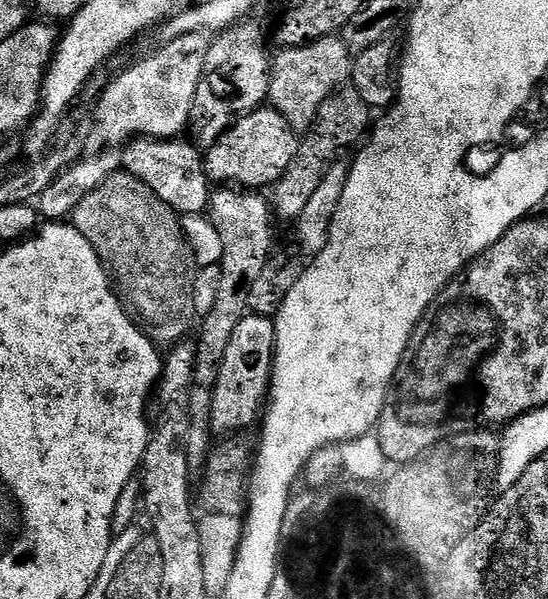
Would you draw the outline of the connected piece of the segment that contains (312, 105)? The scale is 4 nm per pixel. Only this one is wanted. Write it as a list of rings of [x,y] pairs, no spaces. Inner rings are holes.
[[[341,37],[321,38],[319,42],[313,42],[308,46],[295,46],[281,51],[283,54],[273,59],[271,88],[269,105],[279,110],[288,120],[288,124],[296,132],[305,132],[314,123],[314,118],[320,112],[320,108],[333,94],[337,94],[351,81],[352,78],[352,51]]]

